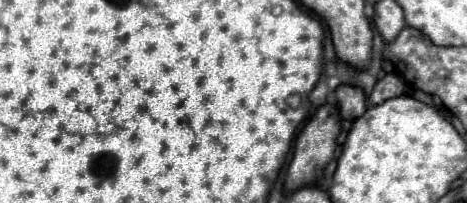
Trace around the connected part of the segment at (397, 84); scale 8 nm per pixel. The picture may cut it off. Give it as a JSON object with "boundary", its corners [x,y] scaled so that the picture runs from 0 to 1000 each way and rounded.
{"boundary":[[[833,360],[816,399],[807,399],[799,458],[790,468],[790,517],[812,517],[829,488],[859,478],[859,468],[872,468],[872,458],[876,458],[876,429],[863,399],[863,379],[846,369],[846,360]]]}

